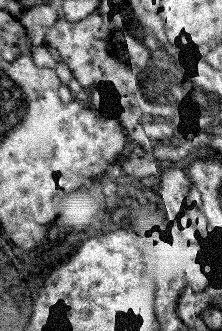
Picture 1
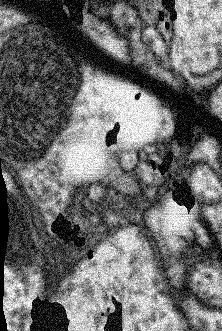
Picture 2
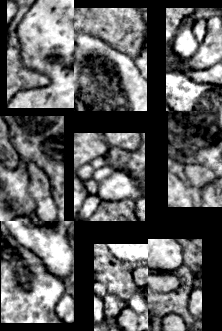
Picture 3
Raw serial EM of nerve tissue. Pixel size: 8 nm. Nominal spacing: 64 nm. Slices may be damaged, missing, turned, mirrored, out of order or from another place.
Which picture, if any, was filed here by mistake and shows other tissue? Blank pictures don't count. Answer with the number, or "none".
3

